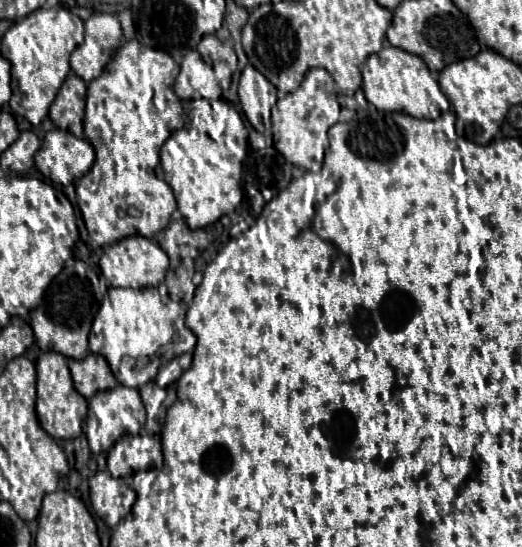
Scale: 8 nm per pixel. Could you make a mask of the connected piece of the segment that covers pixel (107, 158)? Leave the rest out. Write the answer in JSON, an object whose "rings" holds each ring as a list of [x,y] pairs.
{"rings":[[[127,41],[123,47],[117,49],[117,55],[113,55],[109,67],[105,67],[105,71],[87,85],[83,128],[85,139],[95,149],[95,163],[91,171],[77,181],[75,189],[77,207],[89,231],[89,242],[97,243],[90,244],[92,248],[111,245],[129,235],[153,237],[159,229],[167,227],[169,217],[177,207],[175,195],[171,187],[165,183],[163,169],[159,163],[161,145],[173,131],[181,129],[185,123],[185,111],[181,99],[175,95],[171,87],[177,75],[179,75],[179,65],[173,61],[169,53],[147,47],[141,41],[139,43]]]}

